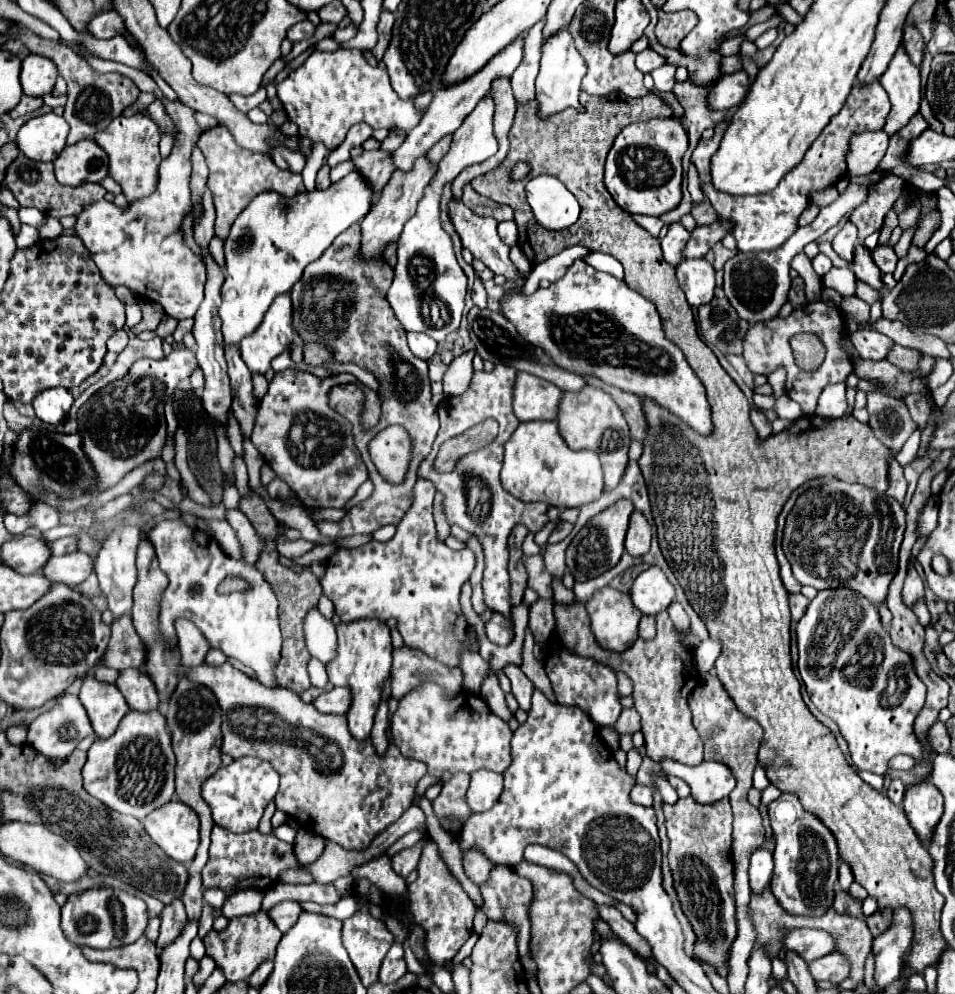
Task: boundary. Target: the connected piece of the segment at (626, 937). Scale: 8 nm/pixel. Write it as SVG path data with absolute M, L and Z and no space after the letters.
M596 905L599 916L606 921L611 930L619 936L624 943L639 953L644 960L654 958L649 944L635 929L635 925L626 920L615 907Z

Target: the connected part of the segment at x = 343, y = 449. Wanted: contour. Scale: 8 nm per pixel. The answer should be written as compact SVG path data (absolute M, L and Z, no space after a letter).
M278 372L270 382L266 396L258 404L252 444L258 448L276 476L294 490L308 510L344 508L360 484L368 478L360 452L354 446L352 424L328 406L328 392L334 386L353 382L365 394L360 422L363 428L373 428L380 418L378 392L366 388L352 374L338 374L322 380L310 372Z

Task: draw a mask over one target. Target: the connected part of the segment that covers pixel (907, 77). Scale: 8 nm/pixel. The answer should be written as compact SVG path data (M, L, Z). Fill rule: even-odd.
M898 48L892 64L888 66L888 72L884 72L880 78L880 84L892 104L883 130L892 136L904 128L920 110L920 70L908 60L904 48Z

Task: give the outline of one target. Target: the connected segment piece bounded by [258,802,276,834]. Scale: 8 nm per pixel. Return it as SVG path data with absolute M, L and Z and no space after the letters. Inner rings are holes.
M270 802L270 804L268 804L268 808L266 808L266 812L264 812L264 814L259 822L258 830L262 834L268 834L271 832L271 830L272 830L271 818L274 815L274 810L276 810L276 808L274 808L274 804L272 804L272 802Z

